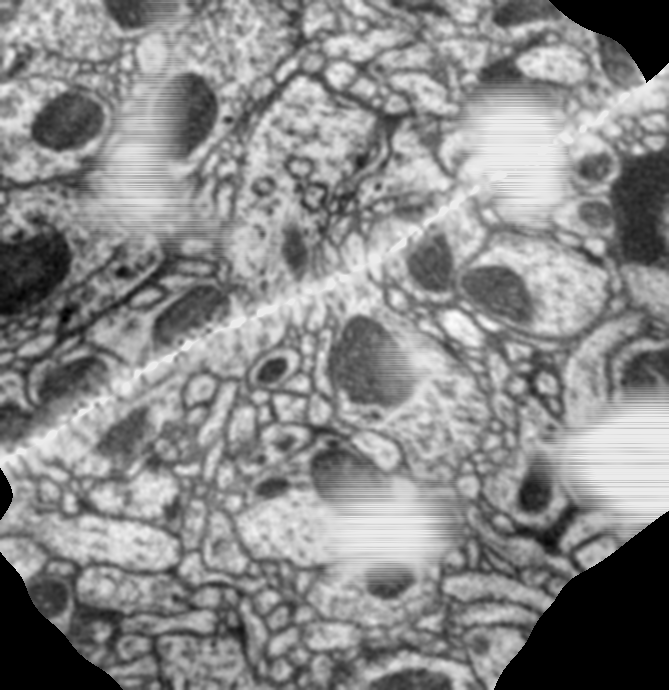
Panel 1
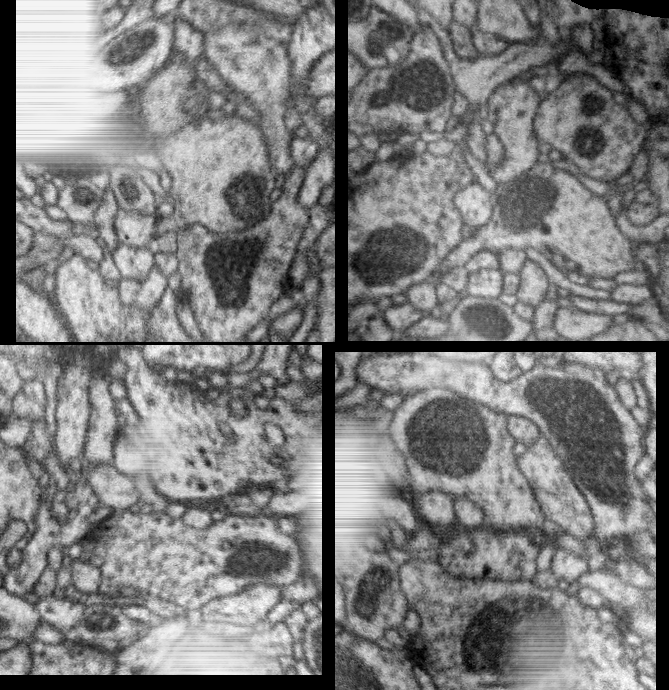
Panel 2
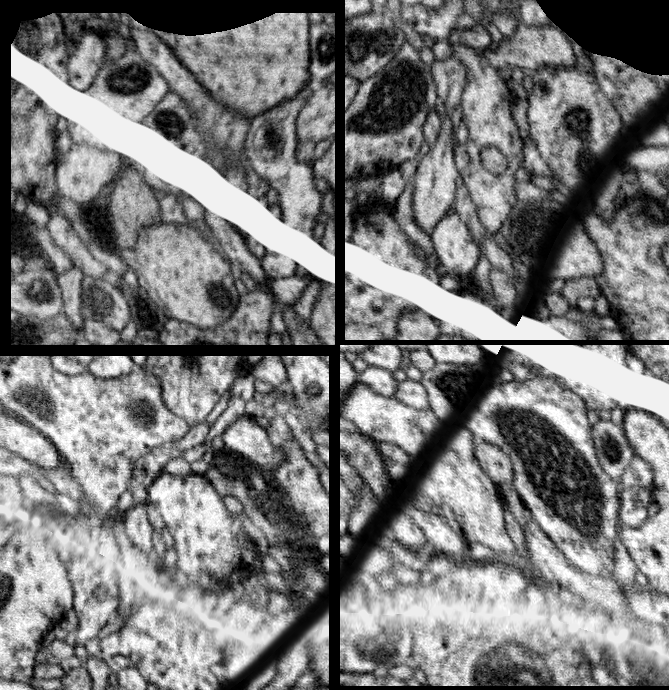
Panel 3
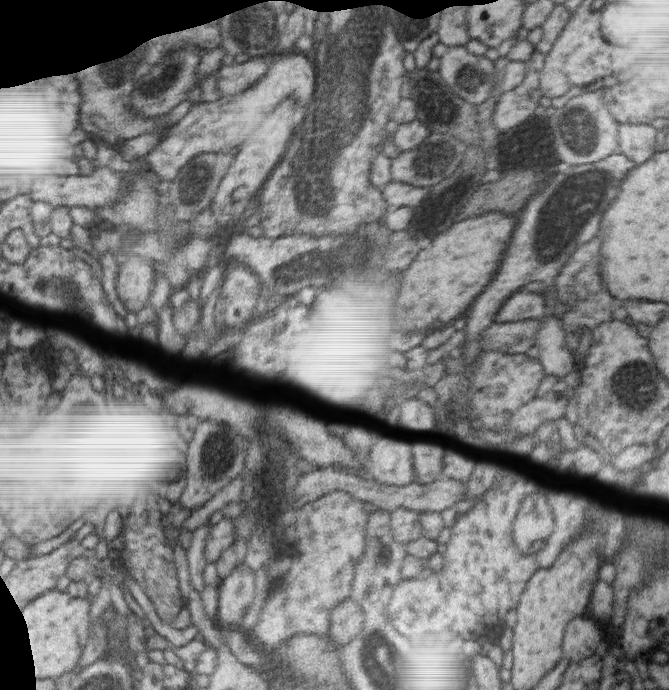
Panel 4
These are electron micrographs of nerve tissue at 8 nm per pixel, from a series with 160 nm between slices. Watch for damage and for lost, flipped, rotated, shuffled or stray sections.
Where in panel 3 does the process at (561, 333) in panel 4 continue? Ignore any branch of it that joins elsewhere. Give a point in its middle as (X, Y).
(270, 142)

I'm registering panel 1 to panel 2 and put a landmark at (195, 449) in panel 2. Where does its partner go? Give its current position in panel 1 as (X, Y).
(307, 138)

